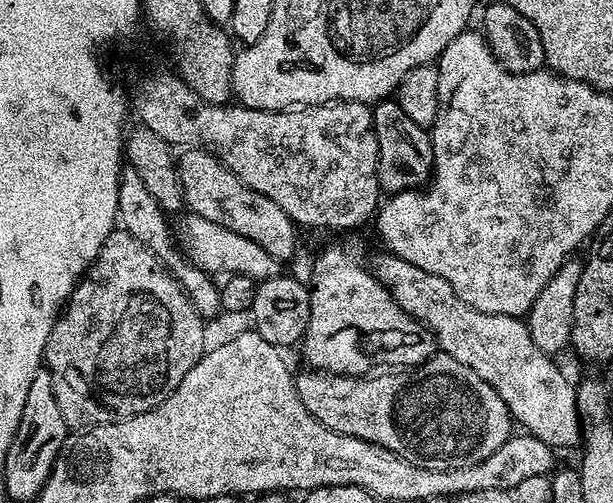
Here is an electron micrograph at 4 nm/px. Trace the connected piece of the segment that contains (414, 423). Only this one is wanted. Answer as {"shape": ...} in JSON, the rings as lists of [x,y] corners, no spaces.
{"shape":[[[435,353],[424,363],[408,369],[389,369],[384,373],[370,373],[367,375],[332,375],[330,371],[305,369],[302,375],[298,374],[296,376],[296,380],[299,401],[303,401],[303,405],[307,405],[307,413],[311,413],[311,417],[318,419],[324,427],[335,433],[343,433],[351,437],[359,437],[363,441],[371,441],[375,445],[383,445],[383,449],[391,449],[391,453],[403,457],[403,461],[411,461],[411,465],[423,465],[423,469],[455,469],[456,467],[483,461],[487,457],[491,457],[491,453],[495,453],[499,449],[499,445],[506,443],[509,436],[514,434],[515,431],[514,420],[511,418],[508,407],[504,404],[499,393],[467,365],[463,365],[462,362],[455,361],[455,358],[442,353]]]}

